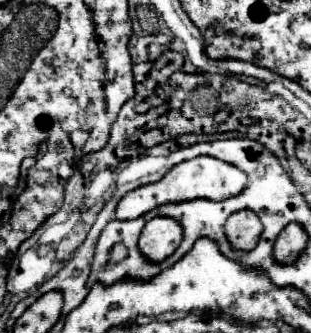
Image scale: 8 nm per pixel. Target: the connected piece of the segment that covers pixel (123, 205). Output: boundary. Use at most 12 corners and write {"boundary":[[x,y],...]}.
{"boundary":[[210,155],[174,165],[160,181],[124,195],[122,221],[164,203],[220,201],[246,173]]}

